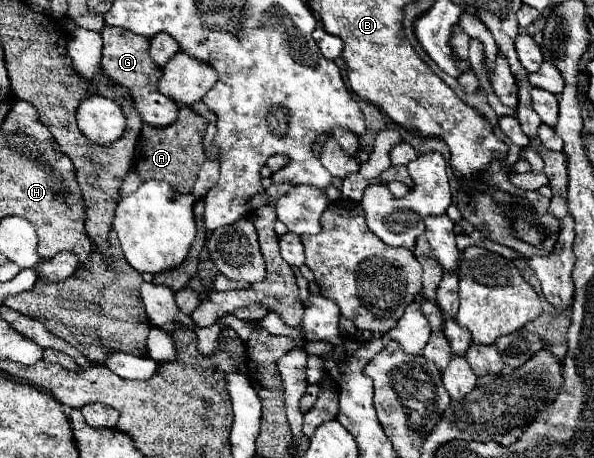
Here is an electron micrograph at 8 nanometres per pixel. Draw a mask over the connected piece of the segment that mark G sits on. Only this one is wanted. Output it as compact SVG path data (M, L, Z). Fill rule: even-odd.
M105 26L101 30L101 38L103 38L103 60L101 60L103 74L107 74L107 78L111 78L115 84L127 88L141 120L155 128L165 128L173 124L177 120L179 106L171 98L163 96L157 88L163 70L149 56L149 38L137 36L125 28L115 28L115 26Z

